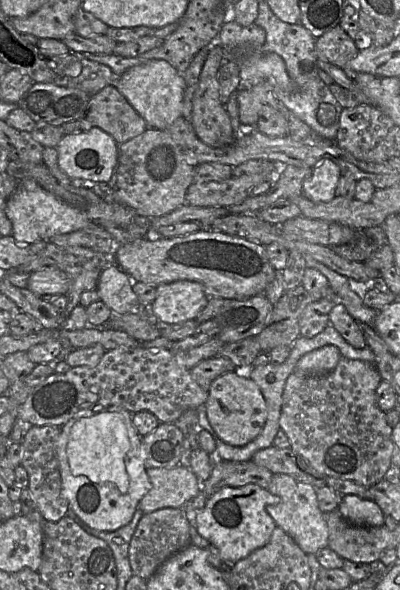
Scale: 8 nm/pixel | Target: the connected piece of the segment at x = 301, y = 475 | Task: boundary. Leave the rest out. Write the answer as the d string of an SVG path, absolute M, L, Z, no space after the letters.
M274 446L257 451L252 459L256 465L267 468L273 474L284 473L294 479L310 484L316 489L326 486L328 476L316 471L302 456L291 448Z

